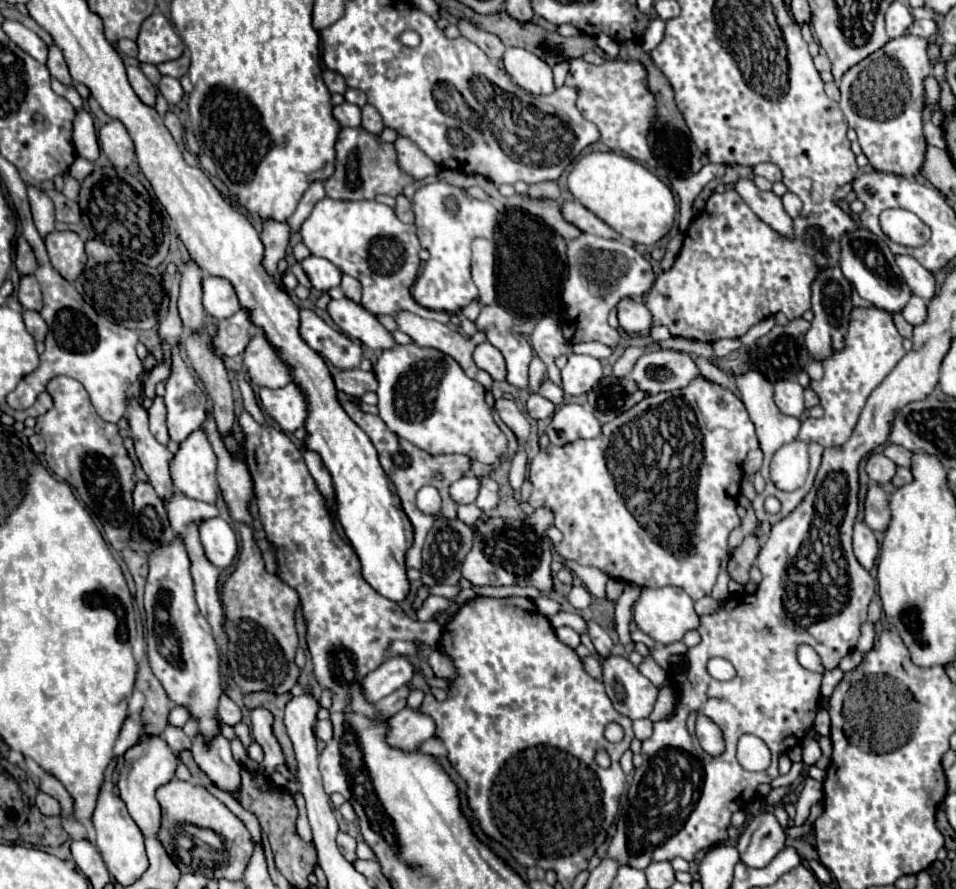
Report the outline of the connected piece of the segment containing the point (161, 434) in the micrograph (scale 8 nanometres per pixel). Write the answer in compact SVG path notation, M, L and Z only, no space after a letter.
M160 396L154 398L154 404L148 410L150 414L150 430L156 436L156 440L164 446L170 444L170 436L168 436L168 428L166 428L166 410L164 410L164 400Z

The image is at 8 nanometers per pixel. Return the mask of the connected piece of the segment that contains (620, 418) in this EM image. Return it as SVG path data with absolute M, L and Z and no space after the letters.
M696 376L686 388L680 388L678 392L664 392L658 396L646 396L642 402L626 410L624 414L618 414L612 422L604 424L604 438L592 438L592 440L580 440L572 442L568 446L552 446L548 444L546 450L542 450L530 464L530 484L532 492L528 502L534 508L540 508L542 504L548 506L554 512L554 524L562 532L562 540L554 544L554 550L564 560L576 560L582 566L594 566L602 570L606 576L616 580L626 580L628 584L636 584L640 588L662 588L662 586L680 586L694 602L710 596L712 586L716 584L716 576L720 572L720 562L728 554L728 534L740 526L740 518L736 514L736 498L740 494L740 480L742 480L742 462L746 454L758 448L756 428L752 420L748 418L748 412L742 404L742 400L730 392L728 388L704 378Z

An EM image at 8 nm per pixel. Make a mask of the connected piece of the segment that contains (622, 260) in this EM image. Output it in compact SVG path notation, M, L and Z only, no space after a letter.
M580 234L576 240L568 242L568 266L570 274L562 294L568 306L566 322L562 324L566 342L576 344L598 340L602 344L616 346L620 342L620 332L608 326L608 314L620 298L644 296L652 288L656 280L652 264L622 240L606 240L594 234Z

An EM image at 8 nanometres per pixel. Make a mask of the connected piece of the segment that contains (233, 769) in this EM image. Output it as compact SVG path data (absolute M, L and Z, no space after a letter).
M200 732L192 740L192 754L196 764L212 778L220 790L236 790L240 786L242 766L232 758L230 740L222 734L216 734L212 740L206 740Z

